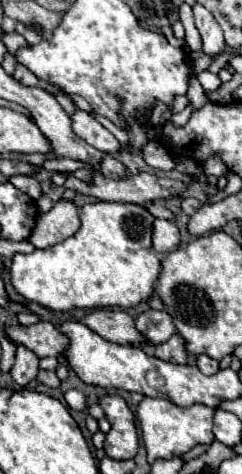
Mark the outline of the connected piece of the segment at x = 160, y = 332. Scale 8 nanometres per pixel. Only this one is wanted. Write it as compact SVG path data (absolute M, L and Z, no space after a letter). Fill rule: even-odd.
M146 310L146 312L142 312L136 318L136 326L138 324L152 324L142 332L144 332L144 338L154 346L166 342L176 332L176 328L172 324L172 318L164 310Z

